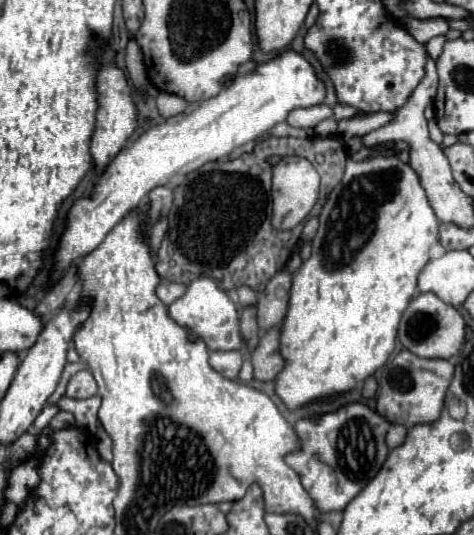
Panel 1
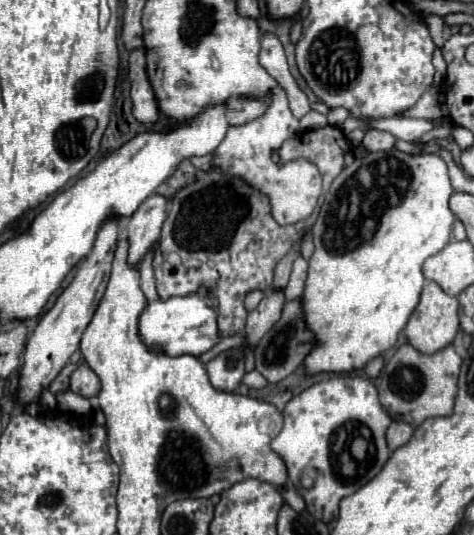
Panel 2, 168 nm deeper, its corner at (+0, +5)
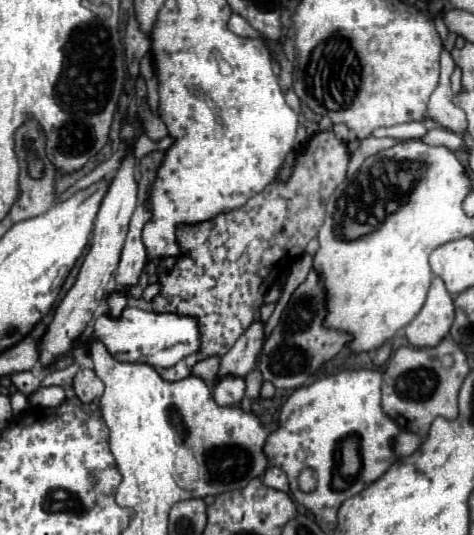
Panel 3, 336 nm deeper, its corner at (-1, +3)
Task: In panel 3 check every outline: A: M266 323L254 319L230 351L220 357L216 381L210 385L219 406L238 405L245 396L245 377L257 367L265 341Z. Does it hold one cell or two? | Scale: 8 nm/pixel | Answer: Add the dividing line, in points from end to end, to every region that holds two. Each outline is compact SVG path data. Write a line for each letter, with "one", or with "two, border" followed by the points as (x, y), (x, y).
A: two, border (217, 376), (229, 373), (244, 377)

